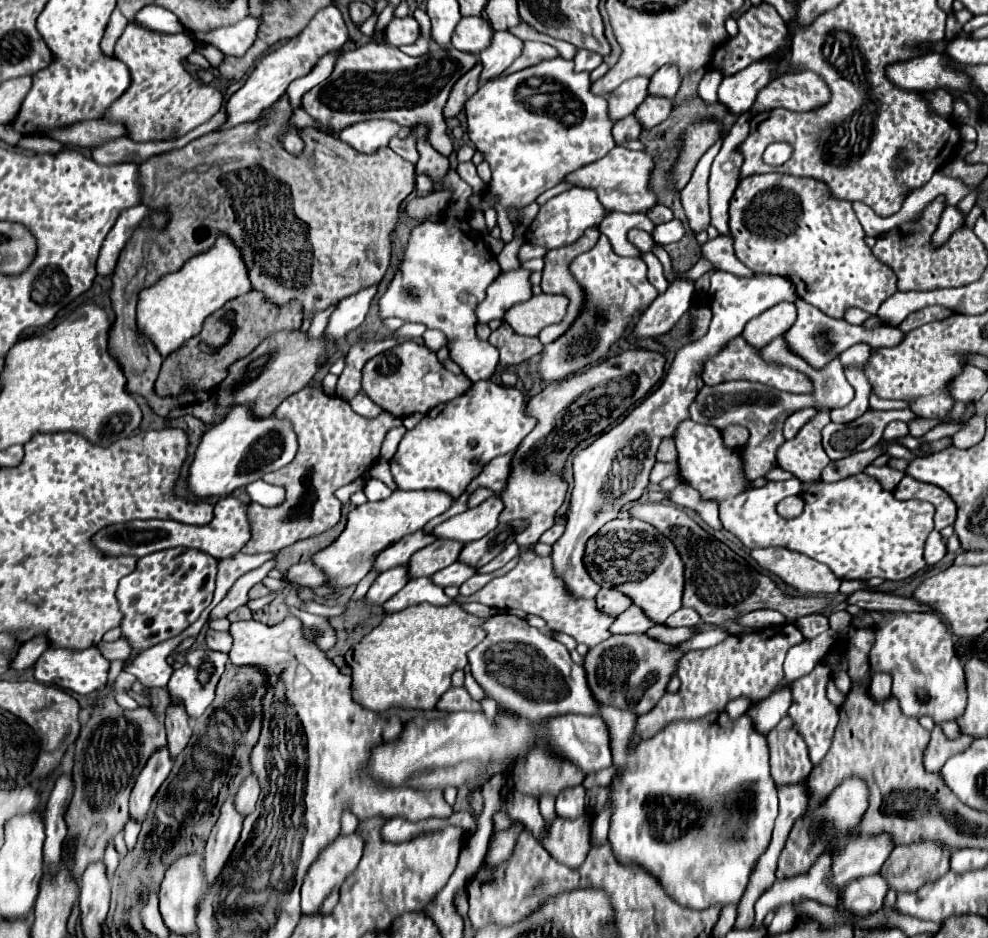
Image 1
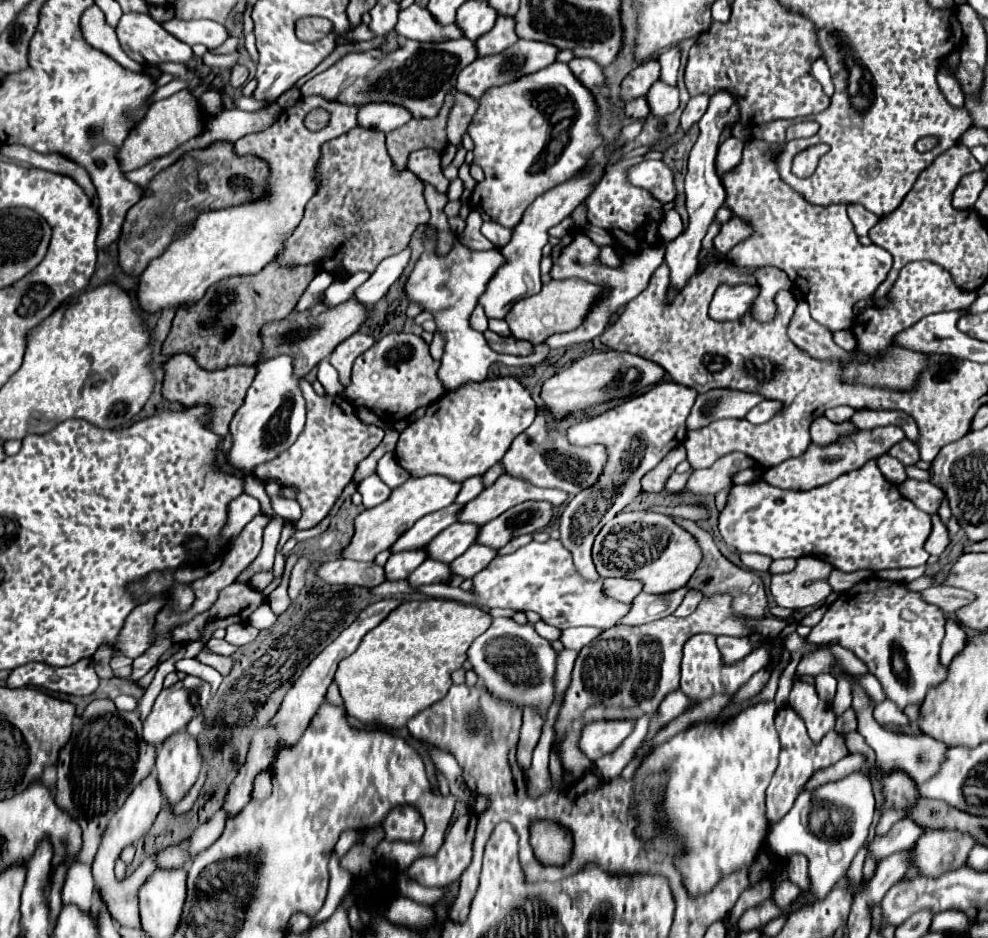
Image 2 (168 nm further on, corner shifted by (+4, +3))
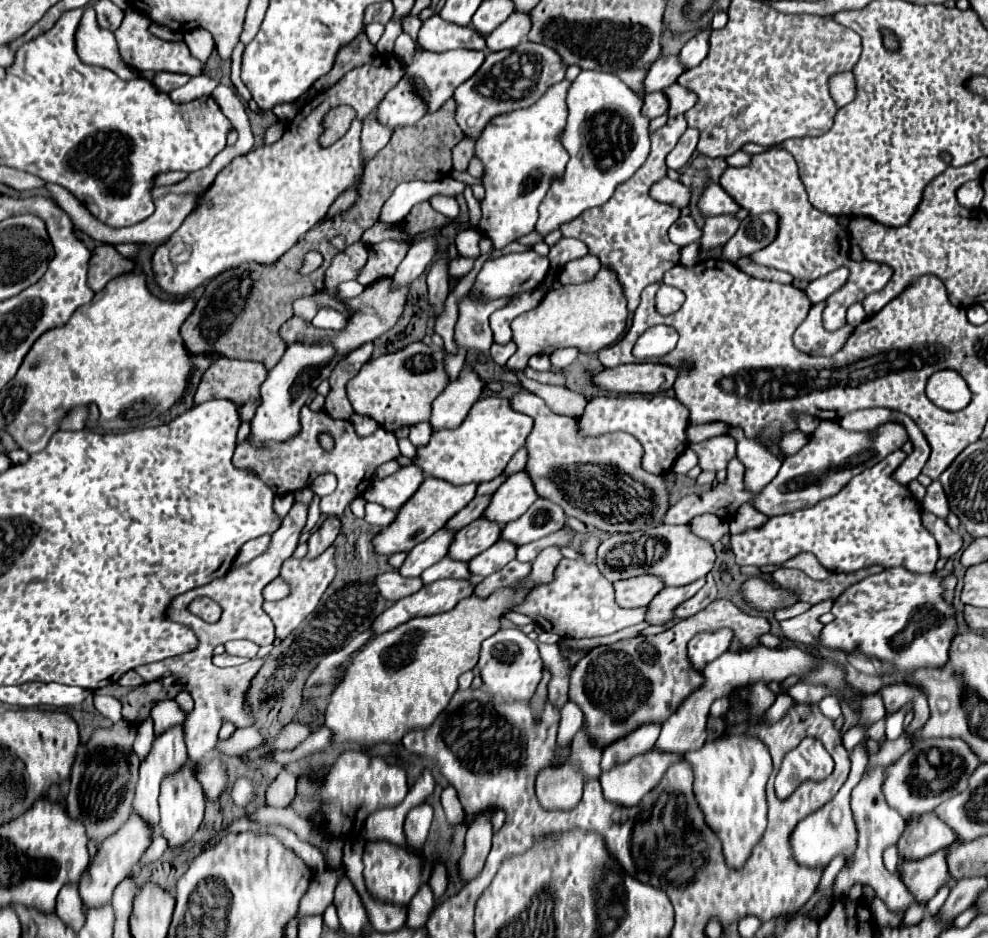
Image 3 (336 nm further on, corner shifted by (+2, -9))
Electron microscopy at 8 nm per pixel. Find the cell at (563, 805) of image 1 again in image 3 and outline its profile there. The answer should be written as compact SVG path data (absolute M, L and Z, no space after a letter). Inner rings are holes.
M565 703L561 707L561 723L559 723L559 747L569 747L573 735L583 727L583 713L575 703Z

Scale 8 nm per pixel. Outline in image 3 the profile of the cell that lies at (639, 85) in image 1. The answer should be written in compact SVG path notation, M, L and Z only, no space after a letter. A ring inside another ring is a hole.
M663 55L659 57L653 67L649 69L647 77L645 77L645 91L663 91L669 85L673 85L679 75L685 73L685 65L679 61L677 55Z

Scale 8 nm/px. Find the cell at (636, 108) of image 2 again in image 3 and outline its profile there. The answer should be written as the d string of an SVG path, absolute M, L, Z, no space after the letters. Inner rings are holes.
M653 91L653 93L647 93L645 95L645 105L643 105L643 111L645 115L649 115L651 119L653 117L659 117L659 115L665 115L669 109L669 101L667 101L667 95L663 91Z

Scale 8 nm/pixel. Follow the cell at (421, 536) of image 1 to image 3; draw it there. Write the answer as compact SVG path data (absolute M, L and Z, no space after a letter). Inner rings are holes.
M491 495L475 497L467 507L463 507L455 517L451 517L451 519L447 521L447 525L445 525L445 527L447 527L447 529L453 529L453 531L463 529L465 525L469 525L471 521L475 521L475 519L479 519L479 517L483 515L483 511L487 509L489 501L491 501Z

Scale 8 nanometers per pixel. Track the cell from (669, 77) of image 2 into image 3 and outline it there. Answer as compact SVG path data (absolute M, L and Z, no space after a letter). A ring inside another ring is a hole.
M703 29L703 31L697 31L687 43L685 47L681 49L679 57L681 61L689 67L695 67L697 63L701 63L705 57L707 57L707 51L709 51L709 35L711 35L711 29Z

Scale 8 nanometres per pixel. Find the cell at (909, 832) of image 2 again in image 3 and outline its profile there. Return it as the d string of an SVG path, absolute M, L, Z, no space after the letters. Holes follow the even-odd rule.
M933 811L905 827L897 847L901 859L923 859L957 841L957 833Z

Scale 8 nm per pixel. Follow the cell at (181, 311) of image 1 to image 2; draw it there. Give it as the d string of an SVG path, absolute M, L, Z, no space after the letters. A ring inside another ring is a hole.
M301 97L291 109L285 109L279 115L279 119L273 123L273 127L269 127L267 131L259 131L259 133L245 135L243 139L239 139L235 143L235 149L239 155L251 153L251 155L257 155L269 163L269 169L271 169L269 195L259 203L251 203L249 207L231 207L231 209L223 209L223 211L201 213L195 219L195 223L191 225L191 229L185 235L181 235L179 239L175 239L171 243L171 247L161 257L153 259L151 265L141 275L139 289L137 289L139 307L147 313L159 313L163 309L177 311L179 307L191 307L191 303L197 303L199 299L205 297L205 293L211 285L215 285L223 279L229 279L229 277L255 275L259 269L263 269L277 255L277 251L283 243L283 237L291 235L295 225L299 225L299 219L303 217L303 209L305 209L307 201L311 199L311 195L315 193L313 171L315 171L315 163L319 159L321 145L333 137L347 133L355 125L357 125L357 107L347 107L343 103L335 103L335 101L327 101L327 99L319 99L319 97ZM311 109L329 111L329 123L321 131L309 131L303 123L305 115Z

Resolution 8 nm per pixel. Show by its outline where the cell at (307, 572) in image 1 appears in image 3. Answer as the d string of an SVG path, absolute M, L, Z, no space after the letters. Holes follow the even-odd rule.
M399 571L381 573L375 583L377 583L381 595L385 595L385 599L389 599L389 601L399 601L403 597L409 597L423 587L421 577L403 577Z

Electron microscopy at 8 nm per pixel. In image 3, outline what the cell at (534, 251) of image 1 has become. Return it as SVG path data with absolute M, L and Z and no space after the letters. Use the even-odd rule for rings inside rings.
M561 237L551 249L549 249L549 261L551 261L551 269L553 271L559 271L565 263L577 259L577 257L583 257L587 255L589 249L577 241L577 239L567 239L567 237Z

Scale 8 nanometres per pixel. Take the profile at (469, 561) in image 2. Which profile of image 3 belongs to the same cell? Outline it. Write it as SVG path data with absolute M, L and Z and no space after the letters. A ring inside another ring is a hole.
M499 539L493 547L489 547L487 551L479 553L477 557L471 559L469 569L473 575L481 575L487 577L499 569L503 569L509 561L515 559L517 553L517 545L507 541L507 539Z

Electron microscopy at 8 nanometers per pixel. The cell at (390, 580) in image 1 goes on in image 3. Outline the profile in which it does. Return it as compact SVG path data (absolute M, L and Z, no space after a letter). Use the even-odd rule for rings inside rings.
M439 529L433 537L415 545L407 553L407 559L403 561L399 573L405 577L419 577L427 567L435 565L437 561L441 561L447 555L449 545L453 543L453 537L455 537L455 531Z

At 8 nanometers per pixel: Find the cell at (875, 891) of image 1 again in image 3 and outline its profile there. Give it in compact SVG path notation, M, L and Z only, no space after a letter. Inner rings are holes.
M945 849L917 861L899 861L899 871L909 891L919 895L919 903L927 903L941 887L953 881L947 867Z

